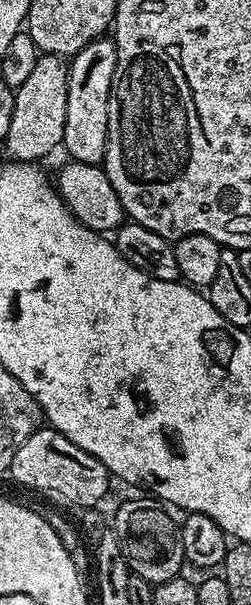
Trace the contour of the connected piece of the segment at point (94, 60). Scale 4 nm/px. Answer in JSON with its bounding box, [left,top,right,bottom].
[63,38,117,165]

